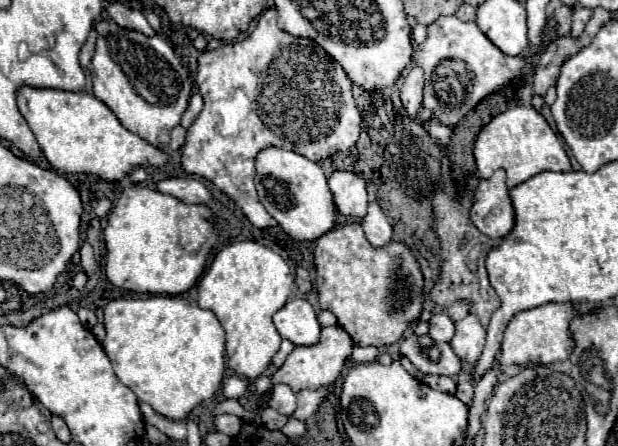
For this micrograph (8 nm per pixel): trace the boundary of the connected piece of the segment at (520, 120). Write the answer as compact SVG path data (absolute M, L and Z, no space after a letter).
M530 104L510 108L494 116L476 136L474 158L476 158L476 168L482 180L488 180L492 172L496 172L498 168L504 168L508 174L508 188L514 188L544 170L554 170L554 172L572 170L570 158L566 150L562 148L558 136L542 118L542 114L536 112Z

